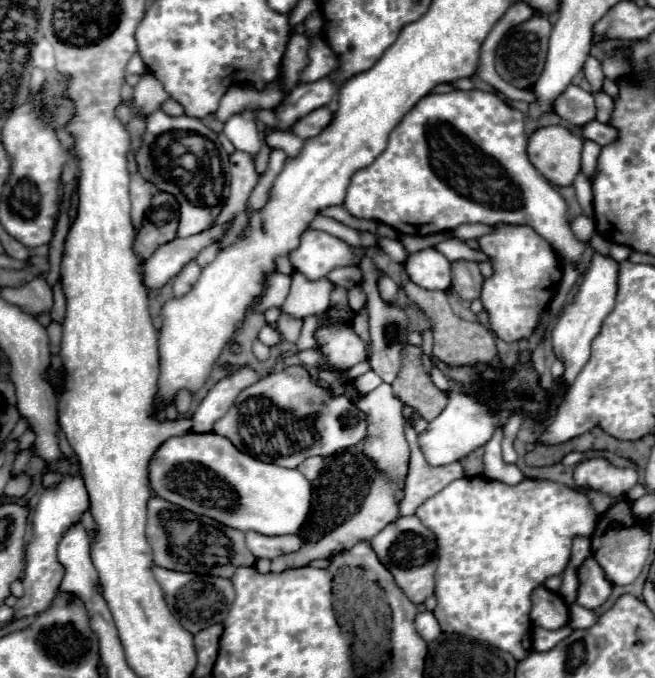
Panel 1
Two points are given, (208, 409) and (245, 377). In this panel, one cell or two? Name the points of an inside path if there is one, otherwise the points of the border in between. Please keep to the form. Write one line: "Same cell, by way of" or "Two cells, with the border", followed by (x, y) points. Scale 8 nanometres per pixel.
Same cell, by way of (224, 396)

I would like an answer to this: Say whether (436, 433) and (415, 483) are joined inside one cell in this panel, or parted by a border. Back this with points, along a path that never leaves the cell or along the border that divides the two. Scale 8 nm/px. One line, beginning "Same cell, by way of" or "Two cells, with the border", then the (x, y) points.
Two cells, with the border (418, 435), (421, 452), (424, 455), (424, 459), (427, 459), (431, 466), (442, 466), (461, 461)

